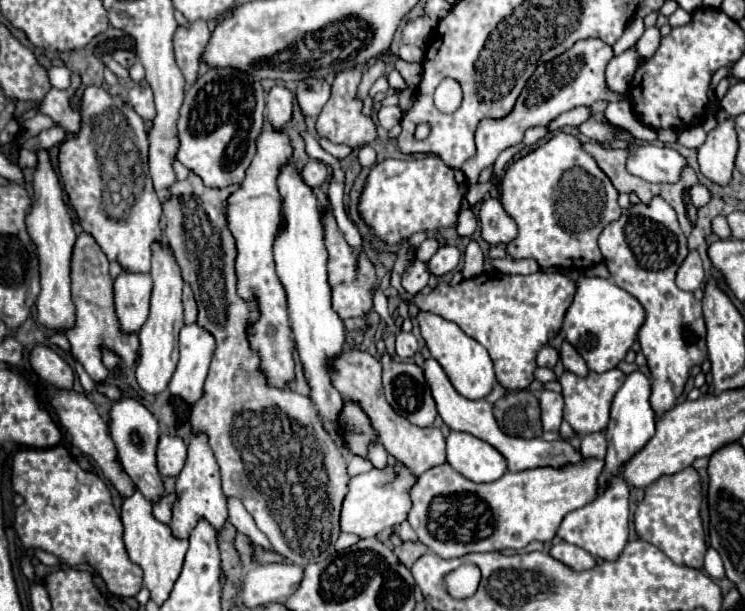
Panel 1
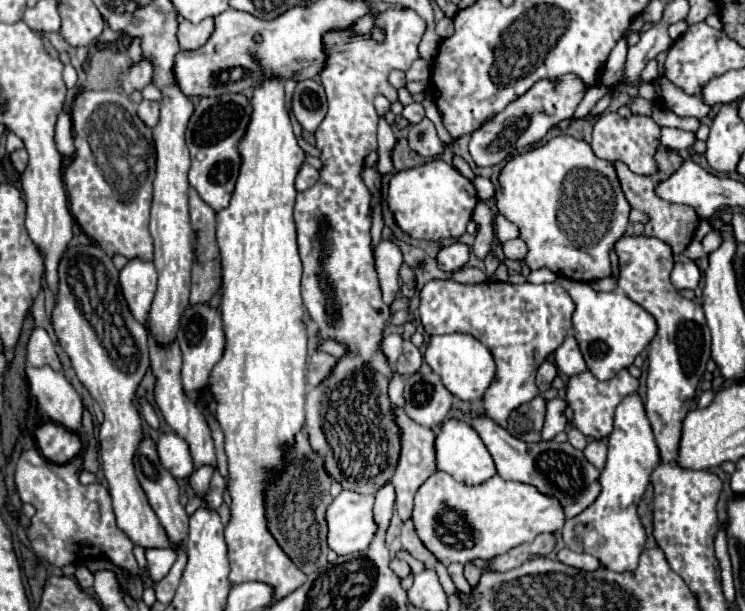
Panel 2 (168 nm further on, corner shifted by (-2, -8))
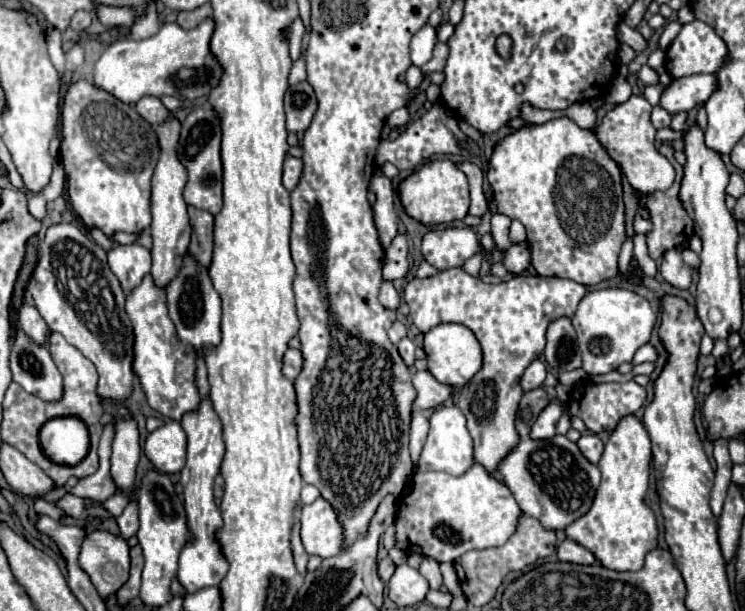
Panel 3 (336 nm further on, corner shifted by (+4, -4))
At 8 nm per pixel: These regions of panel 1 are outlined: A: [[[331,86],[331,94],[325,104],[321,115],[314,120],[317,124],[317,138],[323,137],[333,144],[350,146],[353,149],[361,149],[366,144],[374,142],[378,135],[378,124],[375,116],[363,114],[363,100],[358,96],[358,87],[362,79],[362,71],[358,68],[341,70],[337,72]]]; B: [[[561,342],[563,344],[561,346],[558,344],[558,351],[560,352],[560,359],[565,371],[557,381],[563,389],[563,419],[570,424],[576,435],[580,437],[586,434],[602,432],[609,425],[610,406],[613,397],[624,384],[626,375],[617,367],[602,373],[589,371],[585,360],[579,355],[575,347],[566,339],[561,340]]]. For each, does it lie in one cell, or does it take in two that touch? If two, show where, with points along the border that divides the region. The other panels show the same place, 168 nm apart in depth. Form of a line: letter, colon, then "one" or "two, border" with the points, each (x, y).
A: one
B: two, border (565, 371), (572, 371), (582, 376), (589, 372)

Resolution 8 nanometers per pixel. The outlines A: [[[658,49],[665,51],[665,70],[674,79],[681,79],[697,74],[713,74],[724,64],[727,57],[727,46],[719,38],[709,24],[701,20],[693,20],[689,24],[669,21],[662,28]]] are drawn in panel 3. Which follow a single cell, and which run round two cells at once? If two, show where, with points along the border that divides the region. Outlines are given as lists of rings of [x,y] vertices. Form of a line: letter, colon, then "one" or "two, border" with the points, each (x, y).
A: two, border (682, 26), (670, 41), (666, 51)

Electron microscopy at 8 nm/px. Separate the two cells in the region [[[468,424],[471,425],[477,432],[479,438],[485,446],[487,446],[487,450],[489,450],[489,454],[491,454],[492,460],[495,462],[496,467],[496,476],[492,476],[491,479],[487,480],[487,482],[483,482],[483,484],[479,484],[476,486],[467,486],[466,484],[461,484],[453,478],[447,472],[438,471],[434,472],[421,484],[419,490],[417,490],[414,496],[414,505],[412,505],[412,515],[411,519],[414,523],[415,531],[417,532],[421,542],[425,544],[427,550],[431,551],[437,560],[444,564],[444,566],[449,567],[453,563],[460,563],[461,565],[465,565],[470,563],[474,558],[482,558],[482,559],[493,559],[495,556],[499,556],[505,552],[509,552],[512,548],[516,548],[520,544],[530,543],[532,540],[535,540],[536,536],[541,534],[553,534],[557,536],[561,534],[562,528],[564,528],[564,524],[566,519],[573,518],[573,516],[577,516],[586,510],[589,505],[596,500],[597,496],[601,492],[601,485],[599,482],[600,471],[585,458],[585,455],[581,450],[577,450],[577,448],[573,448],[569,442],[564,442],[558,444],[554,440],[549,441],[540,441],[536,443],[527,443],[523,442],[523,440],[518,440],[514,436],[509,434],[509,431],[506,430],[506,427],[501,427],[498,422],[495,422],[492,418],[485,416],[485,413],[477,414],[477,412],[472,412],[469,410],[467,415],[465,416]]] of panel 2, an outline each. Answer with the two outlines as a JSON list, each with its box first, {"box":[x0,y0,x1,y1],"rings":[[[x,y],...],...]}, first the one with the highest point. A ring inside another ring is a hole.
[{"box":[465,410,601,519],"rings":[[[469,410],[465,419],[475,429],[483,444],[487,446],[495,462],[498,476],[504,480],[532,484],[542,494],[555,496],[555,499],[559,499],[563,505],[567,519],[586,510],[599,496],[601,492],[600,471],[585,458],[581,450],[573,448],[569,442],[564,442],[564,444],[558,444],[554,440],[536,443],[523,442],[511,436],[506,427],[501,427],[498,422],[485,416],[485,413],[477,414]]]},{"box":[411,472,567,567],"rings":[[[434,472],[421,484],[414,496],[411,519],[421,542],[431,551],[437,560],[449,567],[453,563],[465,565],[474,558],[493,559],[520,544],[530,543],[541,534],[561,534],[567,516],[563,505],[555,496],[542,494],[532,484],[504,480],[501,476],[492,476],[483,484],[467,486],[461,484],[447,472]]]}]

